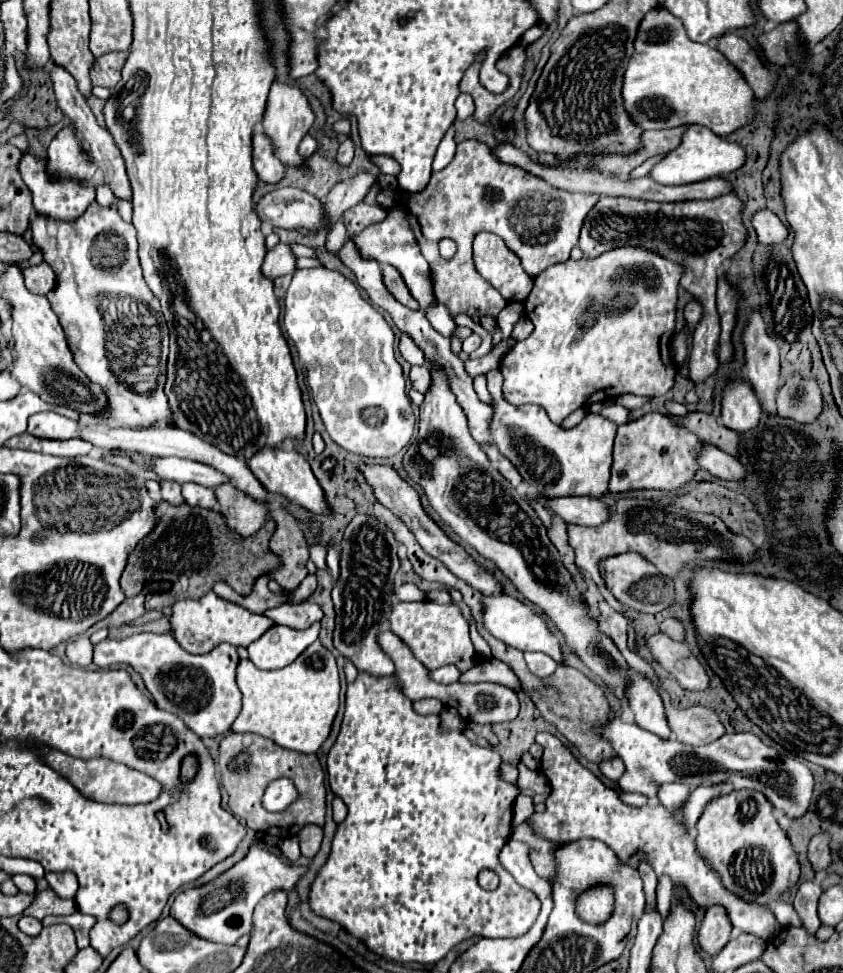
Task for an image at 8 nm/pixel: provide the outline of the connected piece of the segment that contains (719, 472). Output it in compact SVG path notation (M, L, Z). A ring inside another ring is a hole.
M706 442L702 444L700 452L696 454L696 462L700 464L700 468L704 468L724 480L738 480L744 476L744 470L734 456L730 456L724 450L720 450L712 444L706 444Z

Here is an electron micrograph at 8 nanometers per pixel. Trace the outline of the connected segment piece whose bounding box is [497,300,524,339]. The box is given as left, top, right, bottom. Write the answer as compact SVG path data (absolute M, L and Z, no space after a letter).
M508 302L507 306L500 312L497 317L497 324L503 334L503 339L510 338L515 323L524 314L523 302Z

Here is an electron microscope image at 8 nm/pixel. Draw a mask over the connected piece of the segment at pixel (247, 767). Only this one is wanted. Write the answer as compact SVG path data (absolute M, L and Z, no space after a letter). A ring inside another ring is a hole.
M228 734L220 742L218 756L220 782L228 792L228 808L234 816L242 818L248 828L264 830L266 834L288 838L296 834L304 824L324 826L326 798L324 798L324 772L316 758L316 754L302 754L296 750L286 750L268 738L260 738L256 734ZM276 778L290 778L300 794L296 802L292 802L284 812L268 812L262 808L260 800L266 786Z

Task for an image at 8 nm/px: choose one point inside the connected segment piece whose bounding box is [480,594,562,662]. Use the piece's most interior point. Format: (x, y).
(513, 622)

